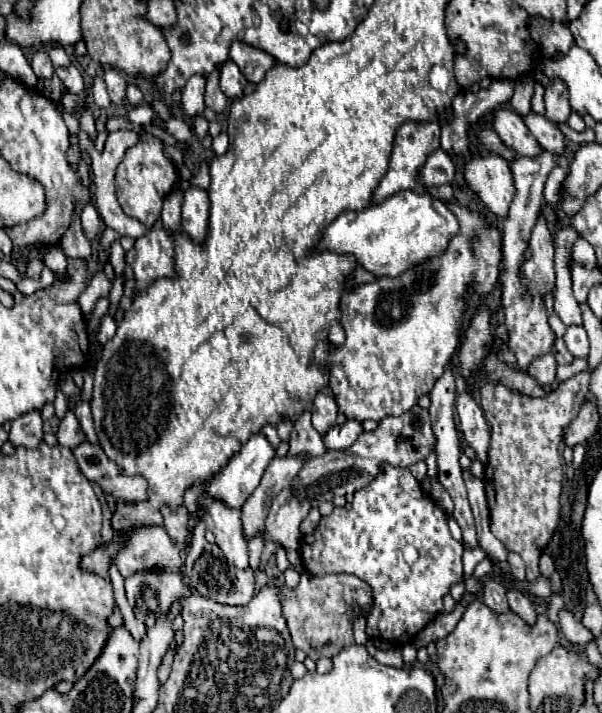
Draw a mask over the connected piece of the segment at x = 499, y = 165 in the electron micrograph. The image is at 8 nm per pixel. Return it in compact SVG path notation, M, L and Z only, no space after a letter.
M501 156L473 158L465 166L465 180L469 188L487 204L487 208L505 218L515 196L515 184L509 162Z

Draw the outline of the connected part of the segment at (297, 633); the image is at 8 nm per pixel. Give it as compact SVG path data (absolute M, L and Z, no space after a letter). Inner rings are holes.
M307 572L301 574L301 582L295 590L285 588L283 578L273 578L271 584L279 590L281 604L283 604L283 616L287 622L287 628L291 632L293 644L301 648L309 658L315 662L323 656L333 658L341 650L355 644L353 638L353 624L359 616L367 616L373 608L373 594L371 586L349 574L329 574L329 576L311 576Z

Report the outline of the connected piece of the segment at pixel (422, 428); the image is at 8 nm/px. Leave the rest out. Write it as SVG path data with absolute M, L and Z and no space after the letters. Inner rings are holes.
M421 406L411 408L411 412L405 412L403 416L387 416L379 422L379 426L373 432L361 432L359 438L353 442L353 446L345 450L327 450L323 456L313 456L307 460L301 468L301 472L293 478L289 488L283 488L273 504L271 512L267 516L267 528L263 536L255 536L255 540L249 540L249 564L253 572L259 572L261 564L261 550L267 538L273 538L279 542L285 550L299 548L301 532L299 524L307 516L311 508L317 508L321 502L327 502L335 496L335 490L339 488L339 496L355 494L357 490L369 486L371 480L377 478L383 464L391 464L395 468L407 468L419 460L425 460L429 452L435 452L435 434L431 430L429 412Z

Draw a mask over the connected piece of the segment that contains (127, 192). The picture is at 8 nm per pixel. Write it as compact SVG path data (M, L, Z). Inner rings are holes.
M141 132L139 142L125 152L125 156L115 172L115 190L117 190L117 200L123 208L123 212L127 216L139 220L147 228L151 228L153 222L159 220L163 198L169 190L173 190L173 186L179 180L173 162L163 152L163 146L165 144L159 138L155 138L153 134Z

